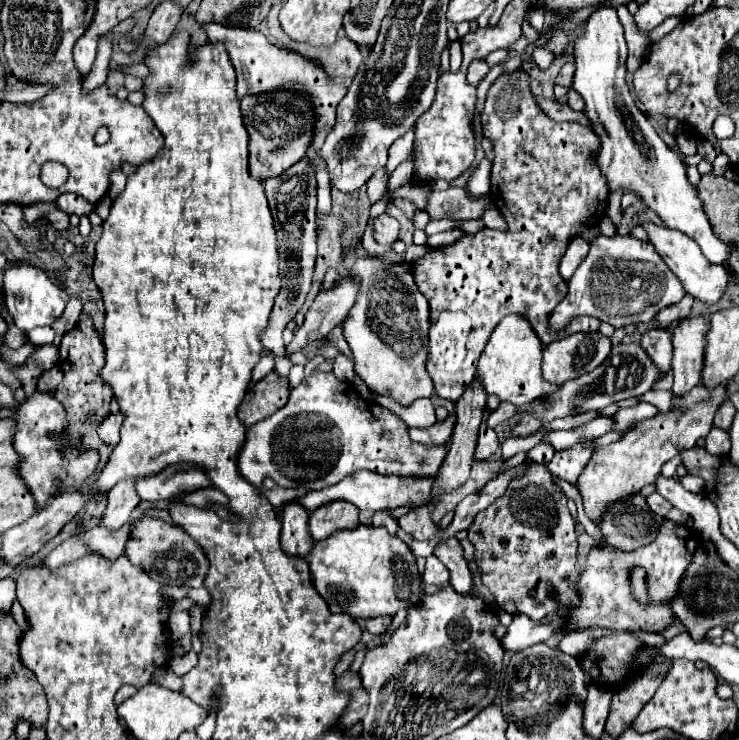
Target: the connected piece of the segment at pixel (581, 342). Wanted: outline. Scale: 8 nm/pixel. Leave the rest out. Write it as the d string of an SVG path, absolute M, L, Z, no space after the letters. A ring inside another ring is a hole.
M576 332L544 348L542 376L546 382L564 384L592 372L610 354L610 338L600 332Z

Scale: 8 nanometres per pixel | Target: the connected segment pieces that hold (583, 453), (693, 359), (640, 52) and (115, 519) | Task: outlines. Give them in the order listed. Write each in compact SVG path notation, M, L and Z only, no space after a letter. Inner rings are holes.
M574 444L562 452L556 452L552 462L548 464L548 468L556 478L562 478L570 484L576 484L580 472L588 464L590 456L592 456L592 452L588 448L584 448L582 444Z
M684 318L672 332L674 340L674 396L682 396L700 384L700 368L704 368L704 332L710 318Z
M624 4L618 6L618 18L624 26L624 34L626 34L626 43L628 47L628 58L626 61L627 71L632 75L638 68L644 56L648 54L648 48L650 48L650 40L646 34L642 34L636 24L634 24L634 18L632 14L628 12L628 8Z
M134 478L122 480L108 492L108 506L104 510L100 526L108 528L108 530L118 530L120 526L124 526L128 522L130 512L140 502L136 488L134 488L134 482L136 482Z

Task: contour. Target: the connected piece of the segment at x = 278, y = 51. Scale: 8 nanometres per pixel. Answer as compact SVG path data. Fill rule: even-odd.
M210 22L206 26L202 26L202 30L208 36L208 42L216 44L216 42L224 42L226 52L236 68L236 76L238 76L238 84L236 84L236 94L246 96L246 94L260 94L260 92L272 92L272 90L296 90L302 94L312 96L312 106L314 112L318 116L318 126L324 130L332 128L334 124L334 116L336 116L336 106L338 102L344 98L346 88L336 84L334 78L326 76L326 72L322 68L318 68L316 64L308 62L306 58L302 58L300 54L288 52L286 48L270 42L262 32L252 30L252 28L228 28L216 22Z

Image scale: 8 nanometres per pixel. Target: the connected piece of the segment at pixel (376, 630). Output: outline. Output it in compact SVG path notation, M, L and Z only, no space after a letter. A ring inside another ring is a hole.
M378 616L378 618L366 620L366 622L364 622L364 630L368 630L368 632L380 636L380 634L386 632L386 628L390 626L390 622L392 622L392 618L382 618L382 616Z

